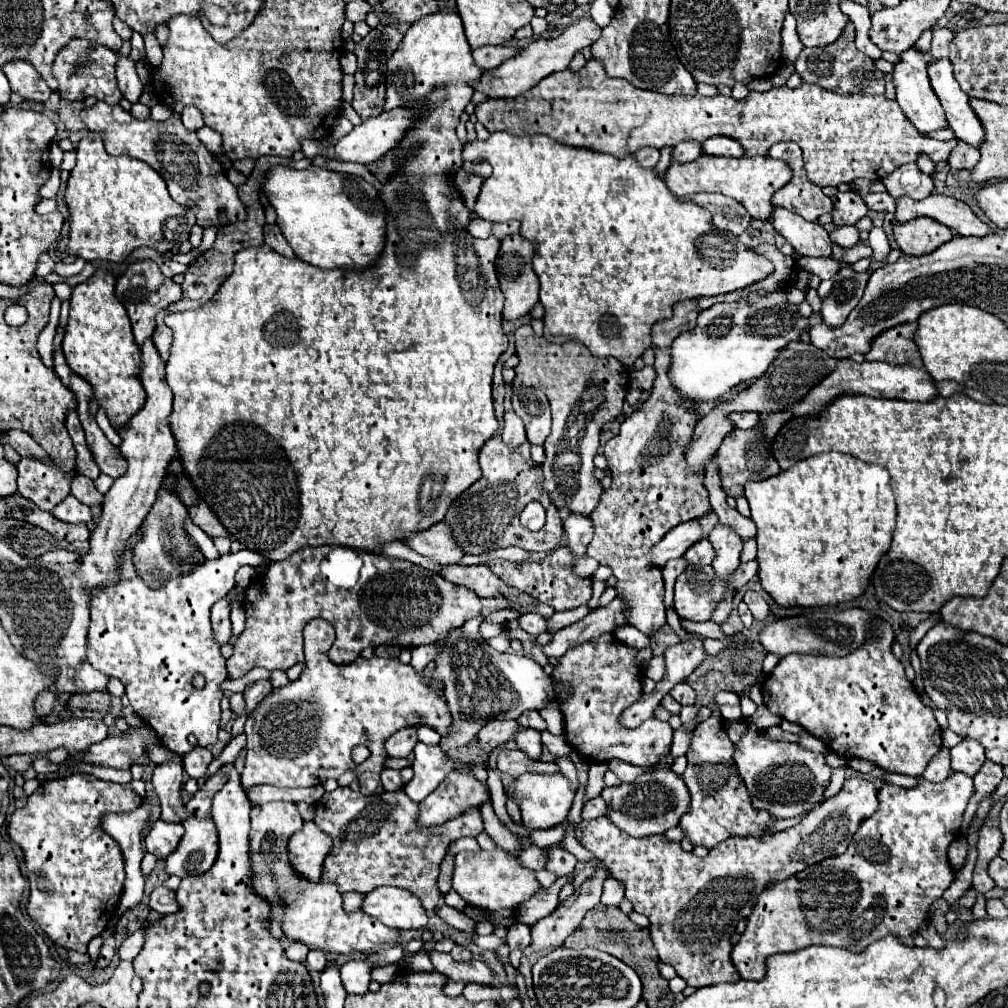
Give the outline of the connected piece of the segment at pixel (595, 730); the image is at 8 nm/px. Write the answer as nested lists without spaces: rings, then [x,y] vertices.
[[[602,634],[596,640],[570,648],[558,658],[552,676],[574,688],[574,694],[566,700],[566,704],[562,704],[566,738],[584,758],[588,758],[588,762],[608,762],[612,758],[620,758],[634,766],[652,768],[664,754],[670,752],[672,728],[668,722],[650,718],[634,730],[622,728],[618,722],[622,710],[642,696],[644,672],[636,664],[636,654],[636,648],[622,644],[616,636]]]

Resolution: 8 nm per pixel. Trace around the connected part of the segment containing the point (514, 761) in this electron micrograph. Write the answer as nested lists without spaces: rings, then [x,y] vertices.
[[[504,750],[504,752],[500,752],[500,756],[498,756],[498,768],[502,772],[512,774],[514,778],[520,776],[520,774],[524,774],[524,772],[538,772],[538,774],[560,772],[560,768],[554,762],[546,764],[542,760],[530,760],[520,750]]]

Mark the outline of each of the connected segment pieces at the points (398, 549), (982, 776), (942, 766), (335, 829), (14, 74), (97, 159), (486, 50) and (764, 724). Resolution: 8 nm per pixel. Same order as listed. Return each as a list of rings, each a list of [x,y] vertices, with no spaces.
[[[390,542],[390,544],[384,544],[380,554],[382,554],[382,556],[388,556],[388,558],[408,560],[408,562],[412,562],[412,564],[416,564],[416,566],[422,566],[422,568],[430,570],[430,572],[440,572],[440,570],[442,570],[442,566],[440,566],[436,560],[430,560],[430,558],[420,556],[418,552],[410,550],[410,548],[408,548],[406,544],[402,544],[402,542]]]
[[[986,760],[986,764],[982,766],[982,770],[974,776],[974,788],[976,788],[976,792],[974,792],[974,796],[970,798],[970,804],[968,804],[968,808],[966,808],[962,832],[966,832],[966,828],[968,828],[970,820],[972,820],[972,816],[974,816],[976,810],[978,810],[980,800],[986,798],[988,794],[992,794],[992,792],[998,788],[998,784],[1002,782],[1002,778],[1004,778],[1002,766],[1000,766],[1000,764],[994,764],[994,762],[990,762],[990,760]]]
[[[942,748],[932,760],[930,764],[926,766],[926,772],[922,774],[924,780],[930,780],[930,782],[942,782],[950,776],[950,750],[948,748]]]
[[[336,788],[334,792],[326,792],[318,802],[316,802],[316,816],[314,822],[322,832],[326,832],[334,840],[334,848],[330,850],[330,856],[324,860],[322,868],[322,880],[332,880],[338,890],[344,892],[360,892],[366,894],[378,886],[396,886],[412,892],[414,896],[420,898],[422,906],[426,910],[434,910],[440,892],[436,892],[436,880],[440,874],[440,864],[448,852],[448,846],[464,836],[478,836],[482,832],[482,816],[476,810],[468,810],[466,816],[458,816],[454,820],[448,820],[442,826],[436,826],[434,830],[418,830],[416,816],[418,816],[418,804],[412,802],[404,790],[398,792],[384,792],[380,796],[364,796],[360,792],[354,792],[350,788]]]
[[[12,60],[12,62],[4,64],[2,72],[10,80],[12,92],[24,96],[26,100],[46,102],[50,98],[50,94],[52,94],[46,80],[42,80],[42,76],[26,60]]]
[[[88,132],[76,148],[76,166],[70,172],[64,200],[70,210],[70,242],[66,246],[66,252],[80,256],[84,260],[102,258],[110,262],[124,262],[128,254],[140,246],[148,246],[152,250],[166,254],[178,244],[186,242],[192,226],[196,224],[194,212],[190,212],[186,206],[180,206],[170,198],[166,190],[166,182],[154,168],[150,168],[148,164],[142,164],[136,158],[110,156],[104,150],[104,144],[98,132]]]
[[[484,46],[484,48],[474,50],[472,56],[474,56],[474,62],[482,70],[490,70],[490,68],[500,66],[504,60],[516,56],[516,52],[518,48],[512,48],[512,46]]]
[[[763,704],[758,706],[754,715],[748,722],[748,728],[750,730],[761,730],[772,726],[780,725],[782,719],[776,716]]]

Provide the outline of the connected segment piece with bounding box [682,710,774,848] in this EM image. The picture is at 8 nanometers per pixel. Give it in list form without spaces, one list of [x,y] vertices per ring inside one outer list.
[[[714,710],[712,716],[694,730],[690,750],[686,752],[688,768],[682,774],[692,796],[692,812],[682,816],[682,830],[694,846],[714,848],[730,836],[772,834],[768,826],[774,822],[774,818],[764,810],[752,808],[746,786],[732,762],[732,752],[734,746],[726,734],[724,720],[720,712]]]

